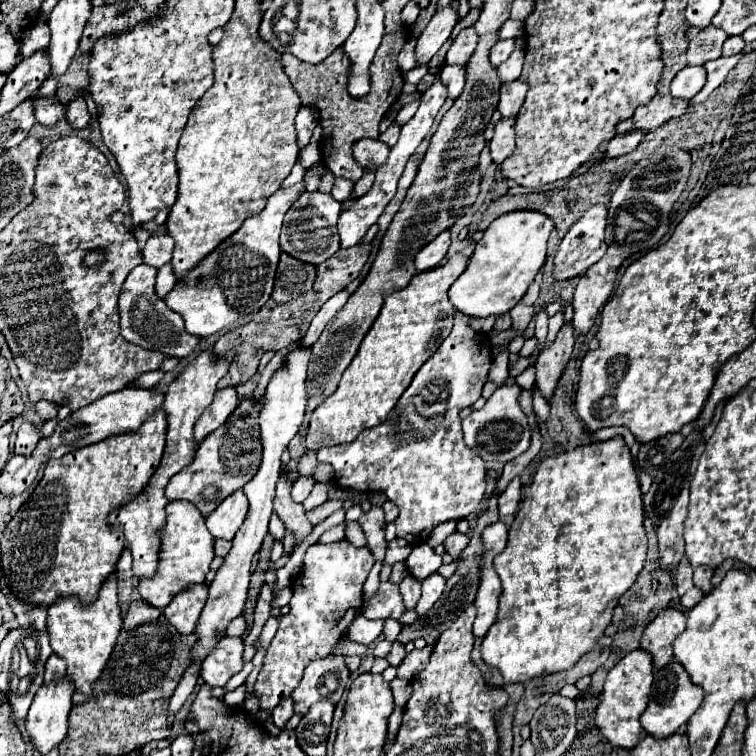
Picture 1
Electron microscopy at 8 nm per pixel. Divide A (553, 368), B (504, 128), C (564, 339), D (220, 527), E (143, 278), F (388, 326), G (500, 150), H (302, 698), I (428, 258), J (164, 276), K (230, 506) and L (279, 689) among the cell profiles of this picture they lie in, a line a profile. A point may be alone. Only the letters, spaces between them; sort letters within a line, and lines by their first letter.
A C
B G
D K
E
F
H
I
J
L

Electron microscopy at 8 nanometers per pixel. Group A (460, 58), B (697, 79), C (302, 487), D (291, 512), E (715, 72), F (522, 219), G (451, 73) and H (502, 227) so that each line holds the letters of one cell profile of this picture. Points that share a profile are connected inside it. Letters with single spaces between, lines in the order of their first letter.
A
B
C
D
E
F H
G

